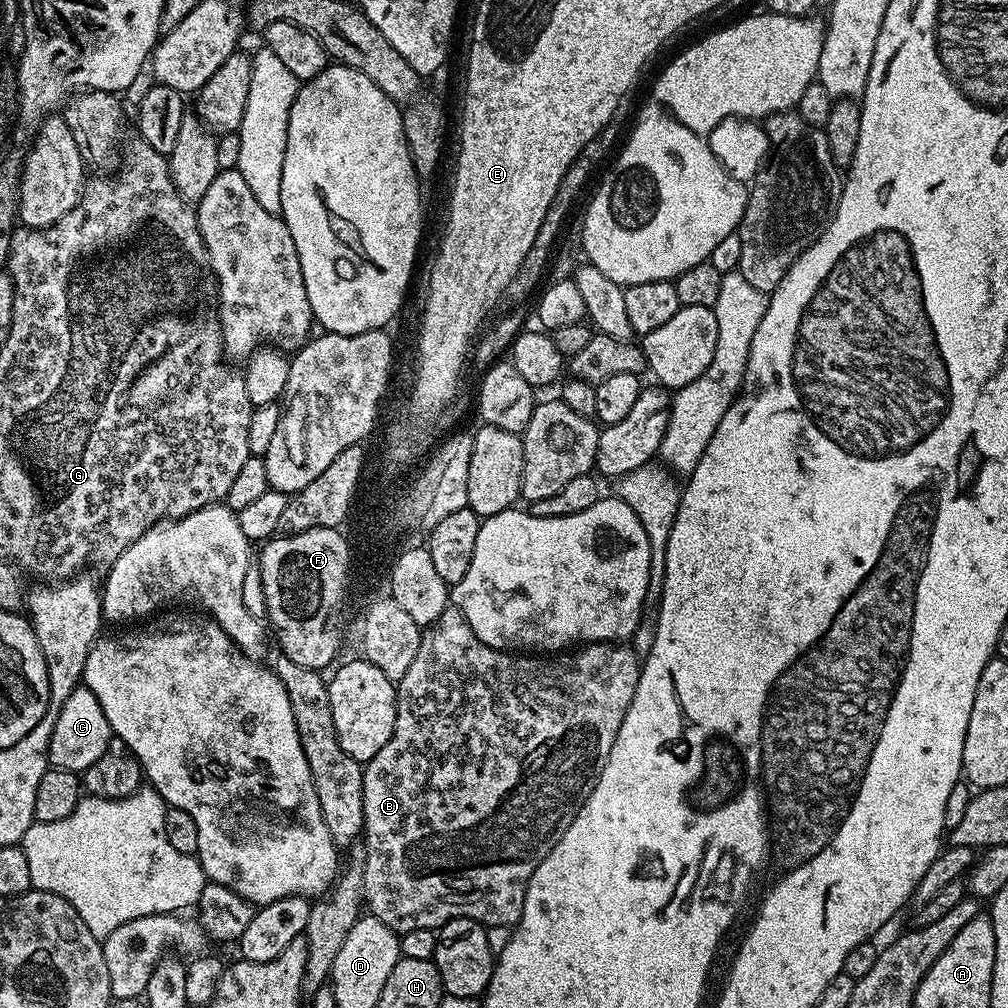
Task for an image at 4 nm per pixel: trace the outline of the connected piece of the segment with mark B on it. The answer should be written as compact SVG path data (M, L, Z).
M449 606L444 613L423 629L418 654L414 654L414 662L410 662L410 670L402 674L396 684L396 721L390 742L374 754L364 765L364 781L362 782L362 806L364 807L364 829L362 843L366 850L364 859L364 894L363 903L371 915L376 916L390 930L403 934L410 930L430 928L439 929L447 920L465 916L477 920L479 924L508 924L514 926L520 920L520 911L524 905L524 895L528 889L528 879L538 870L538 866L558 846L562 834L574 822L578 810L584 805L594 790L596 780L606 766L606 758L610 758L610 746L614 746L614 738L618 738L618 730L622 726L622 718L626 718L626 710L630 710L630 702L634 702L634 690L638 690L638 678L642 660L635 655L631 647L620 642L602 644L586 644L561 655L551 670L563 682L562 706L556 702L548 704L554 694L528 694L524 698L524 654L513 654L508 650L486 646L470 630L470 622L466 622L460 609Z

